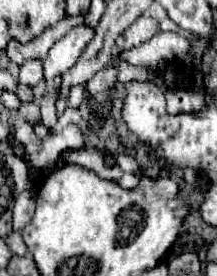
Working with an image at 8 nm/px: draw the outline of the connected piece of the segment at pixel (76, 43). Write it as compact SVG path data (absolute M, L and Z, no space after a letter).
M89 25L73 27L63 39L59 39L45 57L45 79L51 79L55 75L63 75L67 69L75 65L75 61L81 57L89 41L93 39L95 29Z

